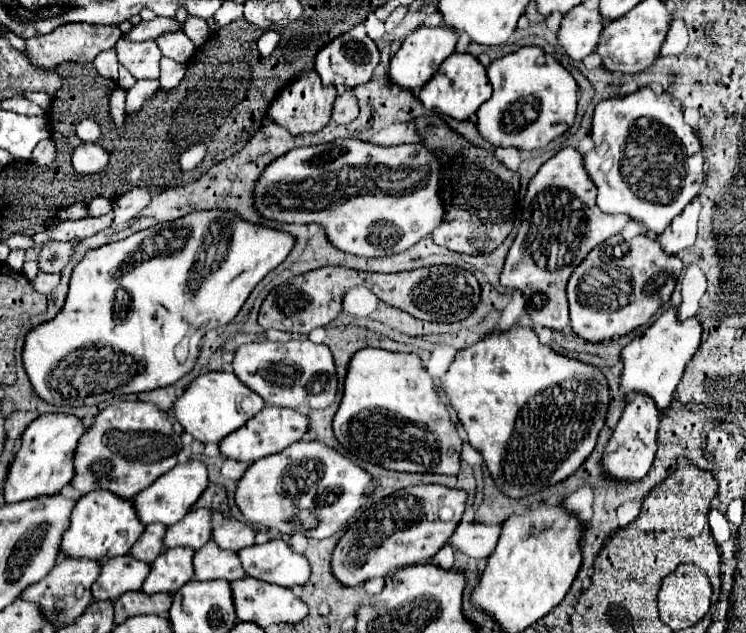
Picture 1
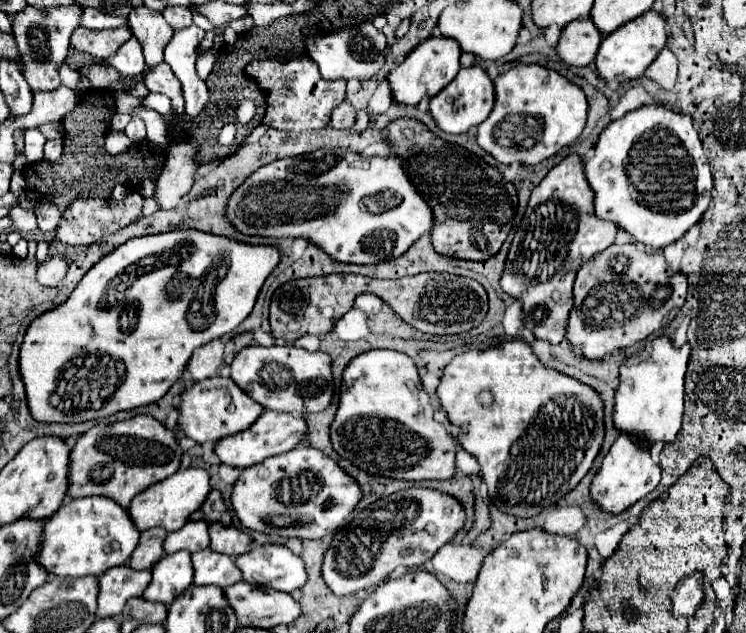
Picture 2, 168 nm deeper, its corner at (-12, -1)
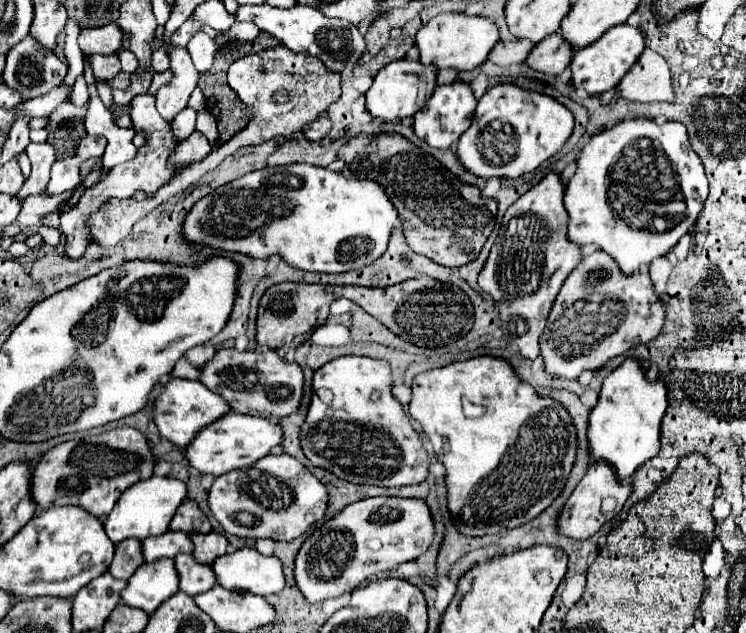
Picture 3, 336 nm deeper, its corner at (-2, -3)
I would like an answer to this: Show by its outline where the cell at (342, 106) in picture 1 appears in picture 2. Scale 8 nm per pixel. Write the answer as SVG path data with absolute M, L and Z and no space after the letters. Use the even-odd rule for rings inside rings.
M344 101L344 103L340 103L340 105L332 111L332 121L330 121L330 125L332 125L334 129L348 129L348 127L354 125L354 121L356 121L354 107Z

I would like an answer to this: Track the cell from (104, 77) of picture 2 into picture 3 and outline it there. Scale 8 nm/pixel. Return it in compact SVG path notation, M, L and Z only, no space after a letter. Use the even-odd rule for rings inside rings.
M92 55L90 65L96 79L112 79L120 71L118 55Z

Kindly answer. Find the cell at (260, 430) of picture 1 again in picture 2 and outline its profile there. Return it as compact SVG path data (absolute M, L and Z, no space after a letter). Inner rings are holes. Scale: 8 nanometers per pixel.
M264 411L250 427L248 431L240 431L232 437L224 437L220 441L216 441L214 445L214 453L218 455L220 463L236 467L236 469L246 469L252 467L256 463L262 463L268 457L286 453L290 449L294 449L306 435L308 425L302 417L290 415L290 413L276 413L276 411Z

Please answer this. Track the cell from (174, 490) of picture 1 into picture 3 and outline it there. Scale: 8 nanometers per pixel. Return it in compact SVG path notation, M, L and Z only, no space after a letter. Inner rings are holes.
M154 475L142 483L136 483L134 487L130 487L130 491L126 491L126 495L122 495L122 499L118 499L118 507L114 507L114 511L104 521L106 535L114 543L120 543L128 537L136 537L142 541L150 535L162 535L168 531L176 507L180 507L184 499L186 499L186 483L178 479Z

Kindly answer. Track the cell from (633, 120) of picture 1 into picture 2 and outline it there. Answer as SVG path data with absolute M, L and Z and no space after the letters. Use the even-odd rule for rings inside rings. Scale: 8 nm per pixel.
M664 105L640 107L612 121L600 133L584 175L594 191L594 215L616 223L654 251L678 241L696 225L712 199L710 163L692 119Z

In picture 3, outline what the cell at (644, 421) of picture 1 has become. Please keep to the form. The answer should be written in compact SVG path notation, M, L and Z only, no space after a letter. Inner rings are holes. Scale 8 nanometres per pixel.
M604 461L592 463L560 513L560 523L558 523L560 533L574 539L592 537L606 521L610 521L622 509L630 493L632 493L632 481L622 483L614 467L610 467L610 463L604 463Z

